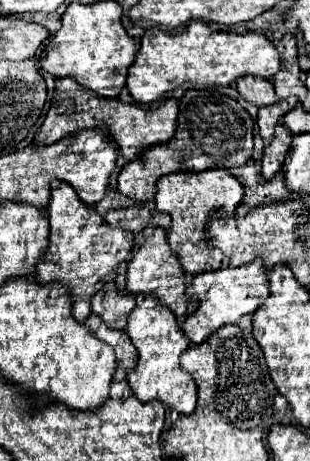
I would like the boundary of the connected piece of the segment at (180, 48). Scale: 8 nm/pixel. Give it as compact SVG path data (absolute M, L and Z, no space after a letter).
M192 21L182 33L170 35L170 33L164 33L164 31L154 31L152 35L144 35L142 41L140 41L140 51L136 55L136 61L128 69L126 87L128 87L134 101L138 101L142 105L150 105L154 101L160 101L168 91L172 91L174 87L180 87L184 83L232 85L234 81L238 81L244 75L272 79L278 71L280 71L280 55L274 49L274 45L262 33L246 33L246 35L224 33L224 31L212 33L206 23Z

